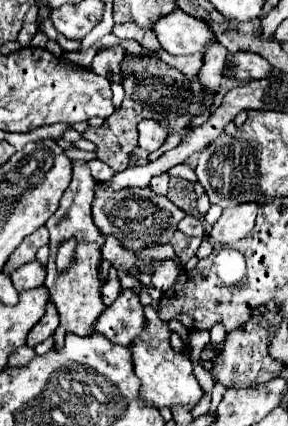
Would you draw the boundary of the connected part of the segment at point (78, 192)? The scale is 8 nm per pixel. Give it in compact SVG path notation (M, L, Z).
M73 161L73 181L67 187L67 191L63 193L59 209L47 221L47 229L51 235L49 247L55 245L55 241L65 241L67 237L75 237L79 241L79 261L75 261L75 265L71 265L71 269L67 273L59 273L55 267L55 257L49 255L45 287L49 289L49 297L55 303L59 317L61 317L61 323L53 335L55 349L63 347L67 333L89 335L93 331L95 321L105 311L105 303L101 299L101 281L97 277L97 267L103 261L101 247L105 245L105 237L99 233L99 229L95 229L95 223L91 221L93 193L95 193L95 179L91 177L87 163L85 161Z

